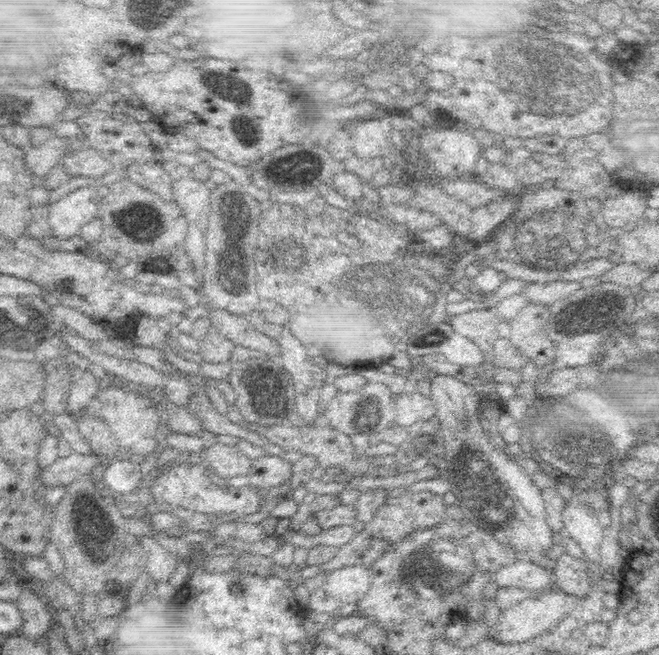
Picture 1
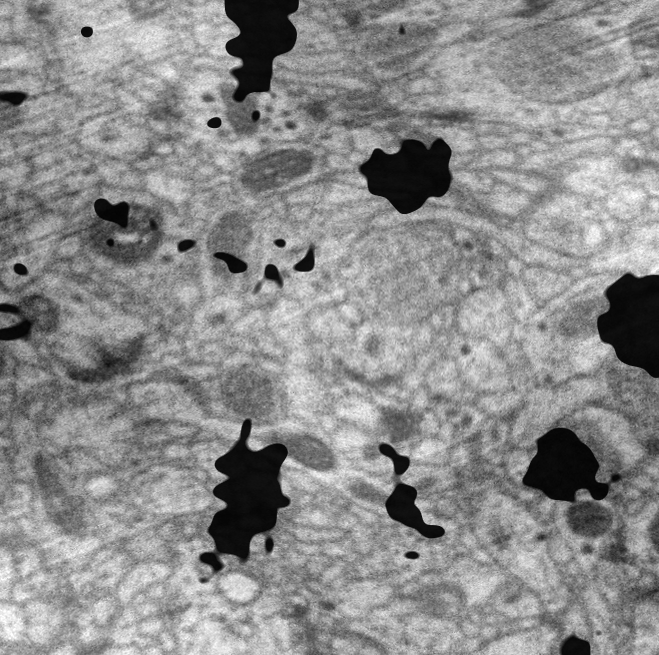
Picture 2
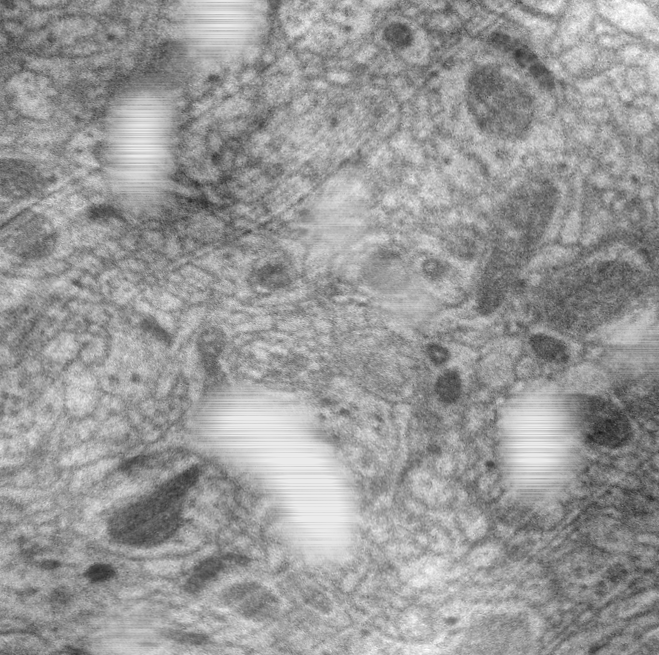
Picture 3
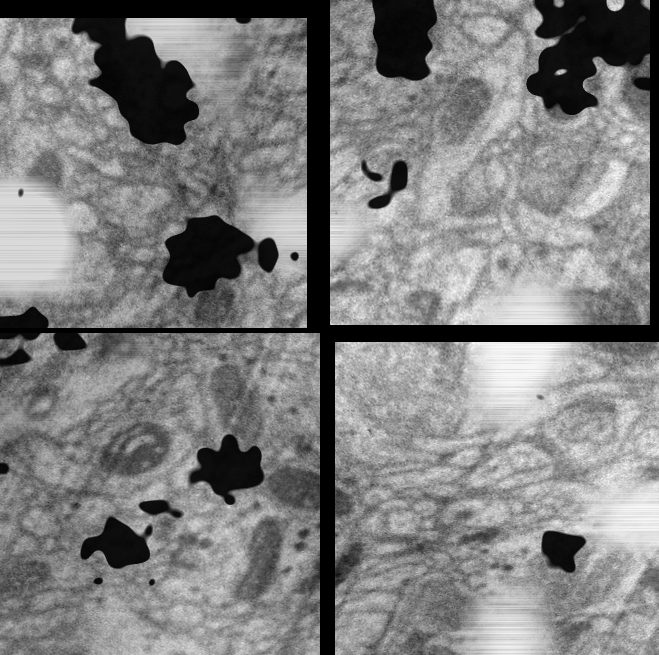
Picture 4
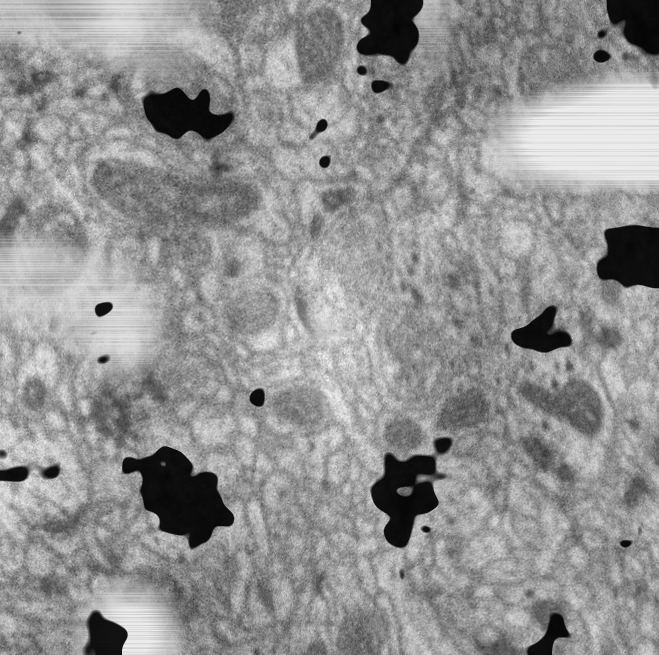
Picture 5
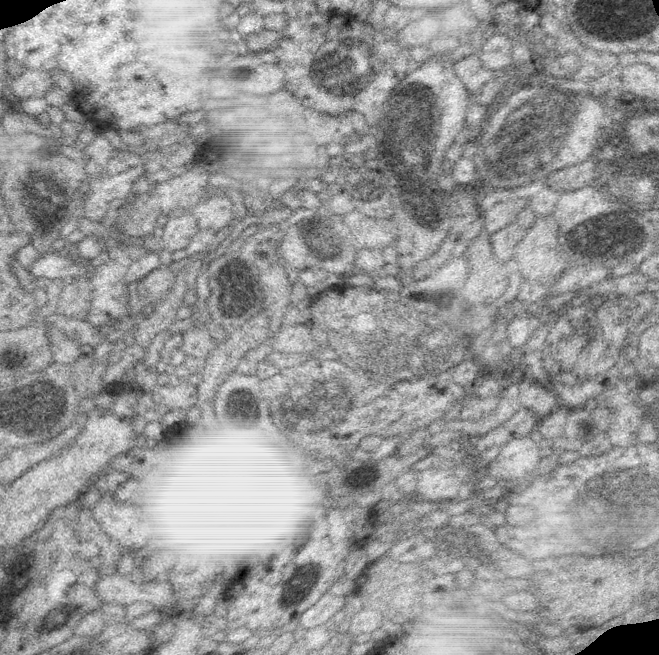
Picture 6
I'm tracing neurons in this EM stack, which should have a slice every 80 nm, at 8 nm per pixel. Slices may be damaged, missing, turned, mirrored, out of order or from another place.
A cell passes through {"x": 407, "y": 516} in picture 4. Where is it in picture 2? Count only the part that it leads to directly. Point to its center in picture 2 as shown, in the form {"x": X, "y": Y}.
{"x": 367, "y": 140}

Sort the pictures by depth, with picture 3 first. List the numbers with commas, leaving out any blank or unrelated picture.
3, 5, 6, 1, 4, 2

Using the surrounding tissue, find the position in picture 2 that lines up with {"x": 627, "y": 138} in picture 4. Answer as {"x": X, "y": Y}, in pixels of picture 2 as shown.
{"x": 647, "y": 487}

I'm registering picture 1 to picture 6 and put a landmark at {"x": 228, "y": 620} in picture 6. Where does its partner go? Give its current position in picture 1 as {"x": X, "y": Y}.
{"x": 134, "y": 86}

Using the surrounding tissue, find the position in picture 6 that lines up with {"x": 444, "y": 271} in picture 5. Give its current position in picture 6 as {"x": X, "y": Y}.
{"x": 398, "y": 429}

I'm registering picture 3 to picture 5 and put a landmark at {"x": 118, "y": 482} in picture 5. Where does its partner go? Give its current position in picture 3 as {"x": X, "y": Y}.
{"x": 291, "y": 84}

